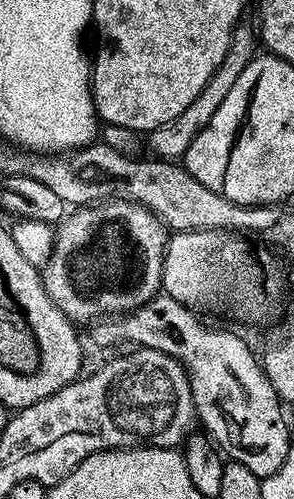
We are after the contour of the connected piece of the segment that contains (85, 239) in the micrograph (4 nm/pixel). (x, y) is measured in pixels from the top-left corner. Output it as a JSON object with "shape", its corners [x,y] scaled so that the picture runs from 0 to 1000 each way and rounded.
{"shape":[[[344,403],[262,415],[187,457],[184,469],[190,489],[143,537],[143,557],[197,619],[248,647],[310,651],[357,635],[446,627],[548,589],[558,503],[578,465],[507,415],[432,403]]]}

